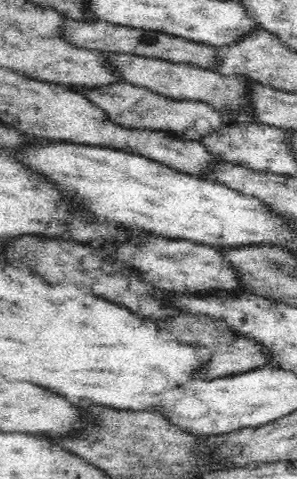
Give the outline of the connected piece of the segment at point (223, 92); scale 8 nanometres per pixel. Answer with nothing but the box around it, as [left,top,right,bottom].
[106,53,258,124]

